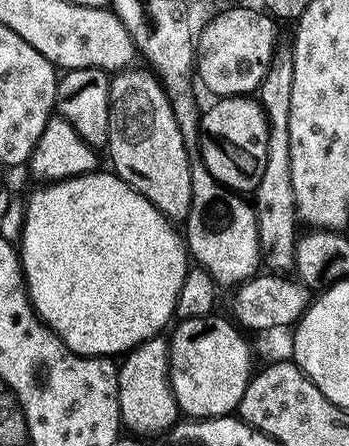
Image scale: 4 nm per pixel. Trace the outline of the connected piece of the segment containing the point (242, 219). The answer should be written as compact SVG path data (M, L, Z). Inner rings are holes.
M199 159L191 162L190 179L193 181L193 198L190 199L189 215L182 233L191 260L206 270L220 287L235 287L257 276L262 264L258 219L253 202L218 183L218 179L206 171L203 161Z

